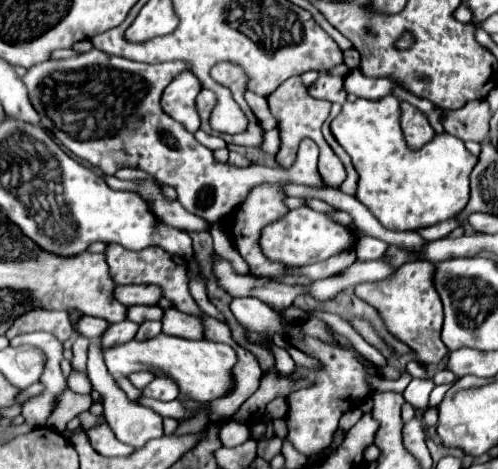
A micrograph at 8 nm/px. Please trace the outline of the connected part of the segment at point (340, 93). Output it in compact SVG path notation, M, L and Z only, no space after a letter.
M321 74L319 80L309 88L309 94L313 98L323 98L329 102L339 102L339 104L343 104L347 100L347 90L343 88L343 78L331 76L331 74Z

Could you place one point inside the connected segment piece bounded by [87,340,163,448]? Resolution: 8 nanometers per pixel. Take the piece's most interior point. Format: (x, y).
(134, 424)

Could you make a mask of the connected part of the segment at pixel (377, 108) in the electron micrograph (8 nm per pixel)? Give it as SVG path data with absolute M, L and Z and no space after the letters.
M387 96L383 100L355 100L345 102L341 114L331 122L331 132L337 142L351 156L353 166L359 174L357 198L363 202L369 212L387 228L397 232L419 230L437 222L443 222L469 202L469 174L477 162L477 158L463 146L463 142L449 134L437 134L429 144L419 150L411 150L405 142L400 127L401 101L395 96Z

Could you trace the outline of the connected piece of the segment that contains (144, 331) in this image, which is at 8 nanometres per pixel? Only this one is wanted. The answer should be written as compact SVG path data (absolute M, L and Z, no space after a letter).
M143 322L135 338L137 340L149 340L149 338L153 338L157 334L161 334L161 324L159 322Z

